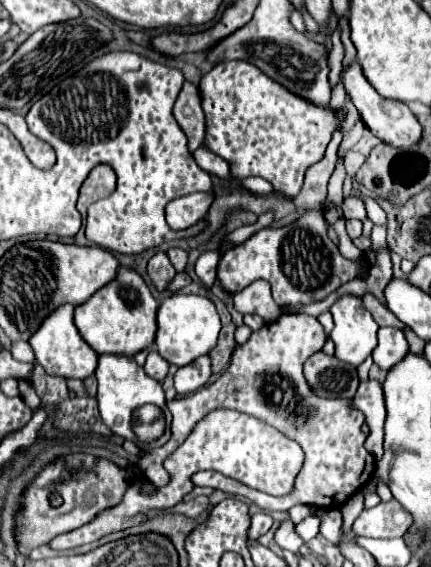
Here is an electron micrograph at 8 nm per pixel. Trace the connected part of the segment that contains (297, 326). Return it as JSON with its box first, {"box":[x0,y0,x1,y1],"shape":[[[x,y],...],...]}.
{"box":[138,313,374,511],"shape":[[[302,313],[282,315],[274,323],[268,323],[262,329],[254,331],[244,345],[238,345],[232,351],[228,369],[220,375],[216,383],[202,387],[194,395],[168,401],[168,409],[172,413],[172,437],[164,447],[152,449],[140,459],[138,467],[142,469],[142,473],[154,485],[168,485],[170,475],[164,469],[164,459],[176,447],[180,447],[180,443],[192,433],[192,427],[196,427],[196,423],[204,419],[204,415],[216,409],[246,411],[248,415],[264,419],[266,423],[282,431],[286,437],[292,437],[296,439],[296,443],[300,443],[304,451],[304,467],[300,469],[300,481],[296,481],[296,487],[290,491],[290,495],[274,497],[250,489],[240,481],[220,475],[218,471],[198,471],[198,475],[192,475],[192,483],[220,489],[232,495],[242,495],[264,511],[288,511],[292,505],[298,503],[328,509],[340,507],[352,493],[356,493],[372,479],[374,457],[364,449],[364,415],[352,409],[348,399],[316,397],[302,375],[304,361],[312,353],[320,351],[324,341],[326,333],[318,319]]]}

